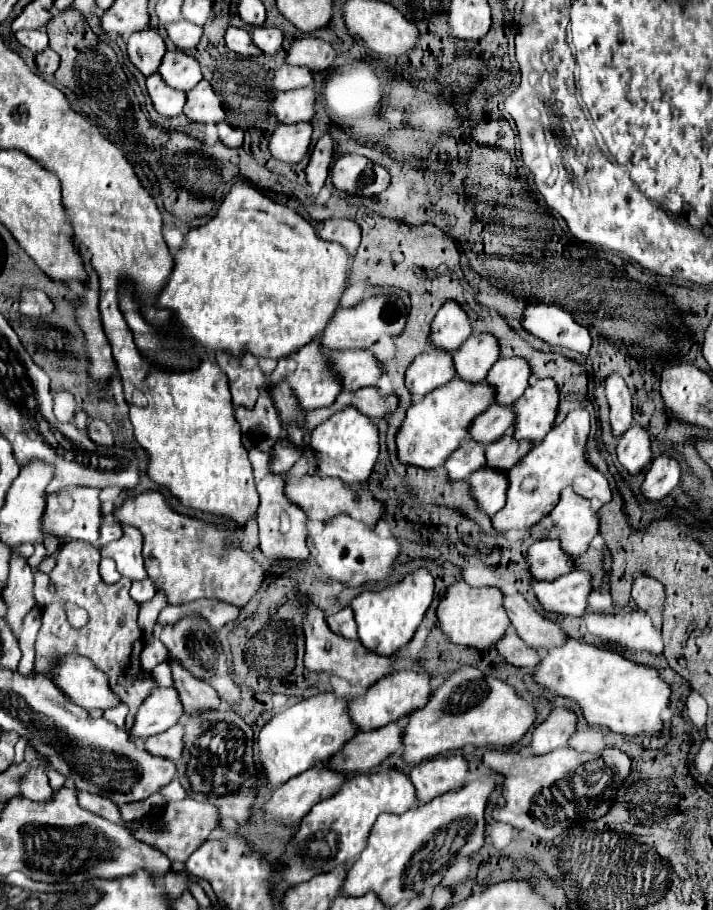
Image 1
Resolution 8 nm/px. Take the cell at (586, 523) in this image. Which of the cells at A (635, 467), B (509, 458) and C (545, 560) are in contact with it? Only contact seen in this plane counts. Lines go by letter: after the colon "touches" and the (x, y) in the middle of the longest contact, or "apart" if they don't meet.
A: apart
B: apart
C: touches (565, 549)

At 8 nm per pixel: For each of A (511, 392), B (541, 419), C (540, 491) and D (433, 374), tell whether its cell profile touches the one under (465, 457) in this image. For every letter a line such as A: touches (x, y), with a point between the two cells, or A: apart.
A: apart
B: apart
C: apart
D: apart

